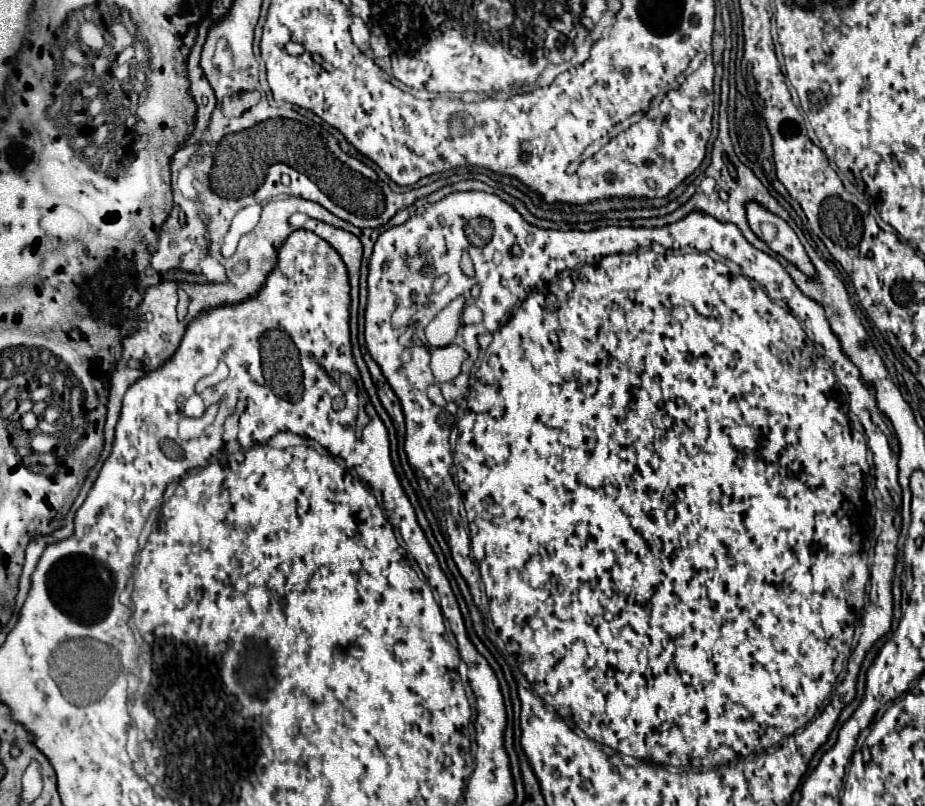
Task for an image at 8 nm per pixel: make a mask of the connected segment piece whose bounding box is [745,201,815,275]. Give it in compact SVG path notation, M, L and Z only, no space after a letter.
M747 201L745 213L747 213L747 221L749 221L753 233L759 239L763 239L775 253L783 255L787 261L797 265L803 273L815 275L815 269L803 249L799 237L795 235L795 231L789 227L787 221L783 221L779 215L767 211L757 201Z

